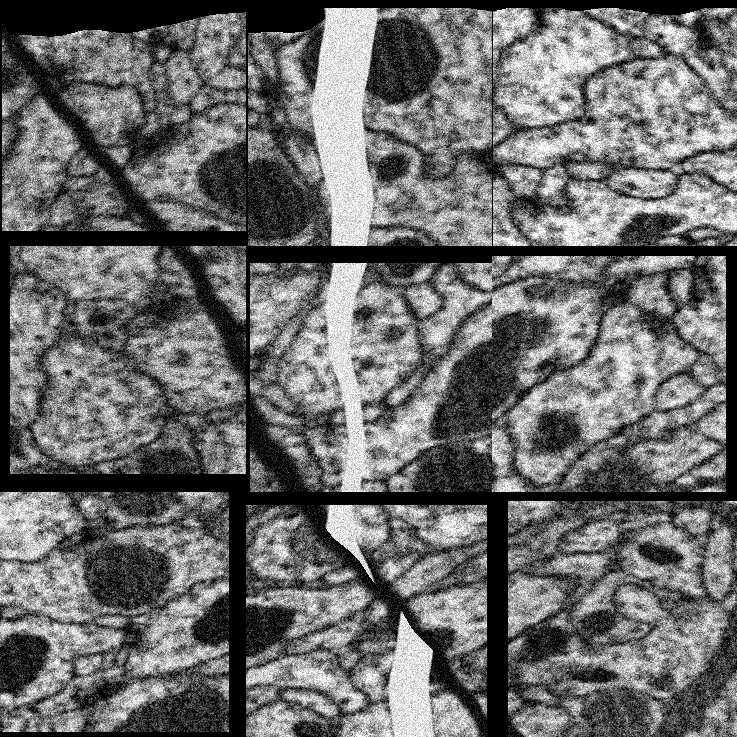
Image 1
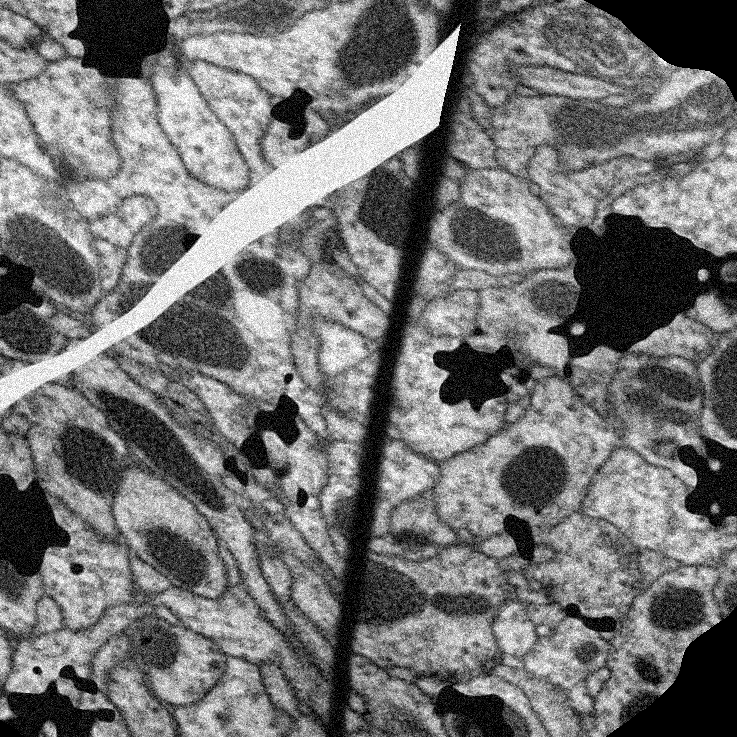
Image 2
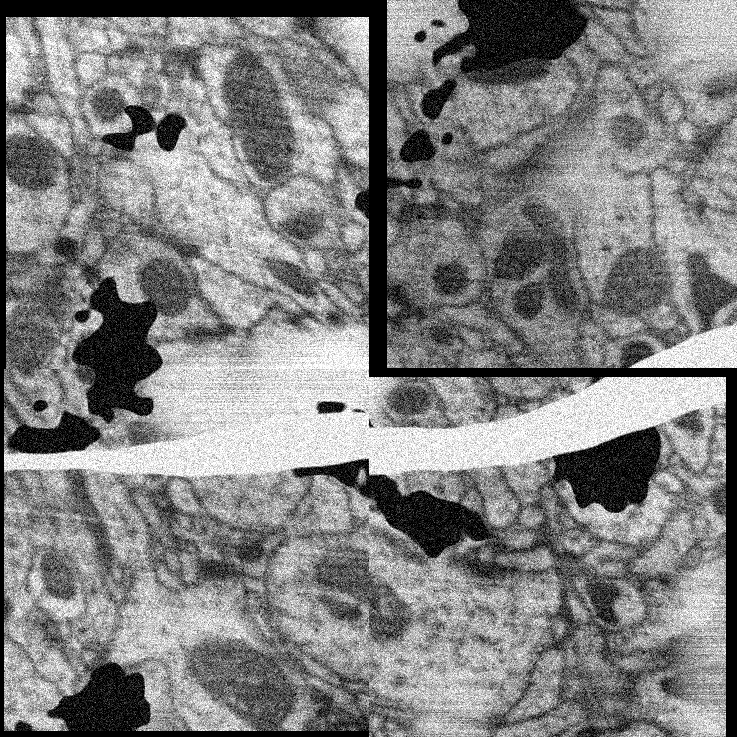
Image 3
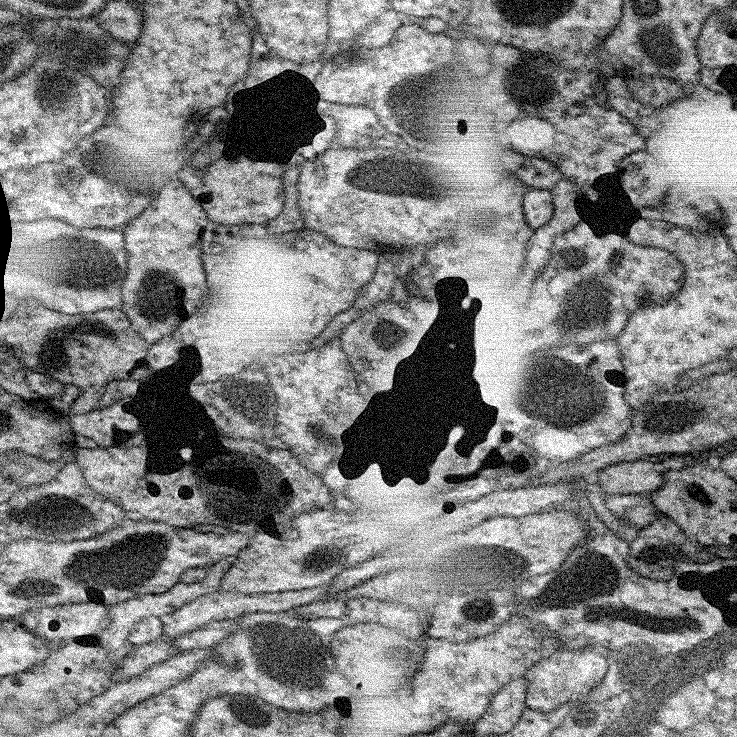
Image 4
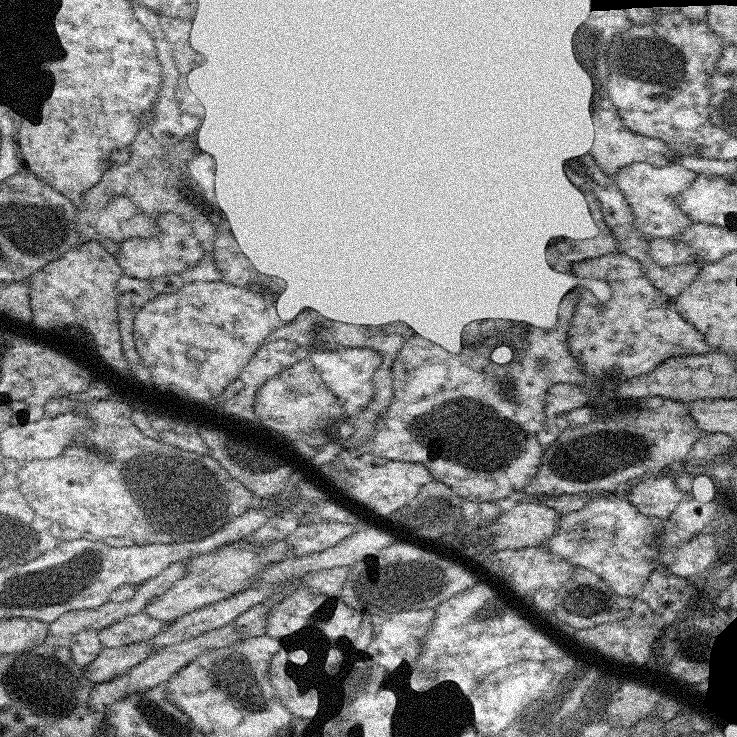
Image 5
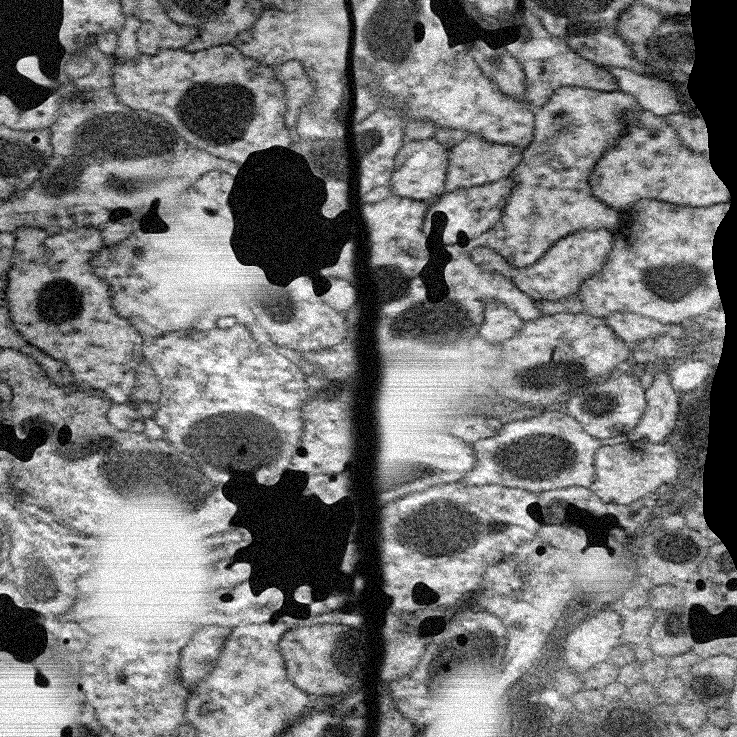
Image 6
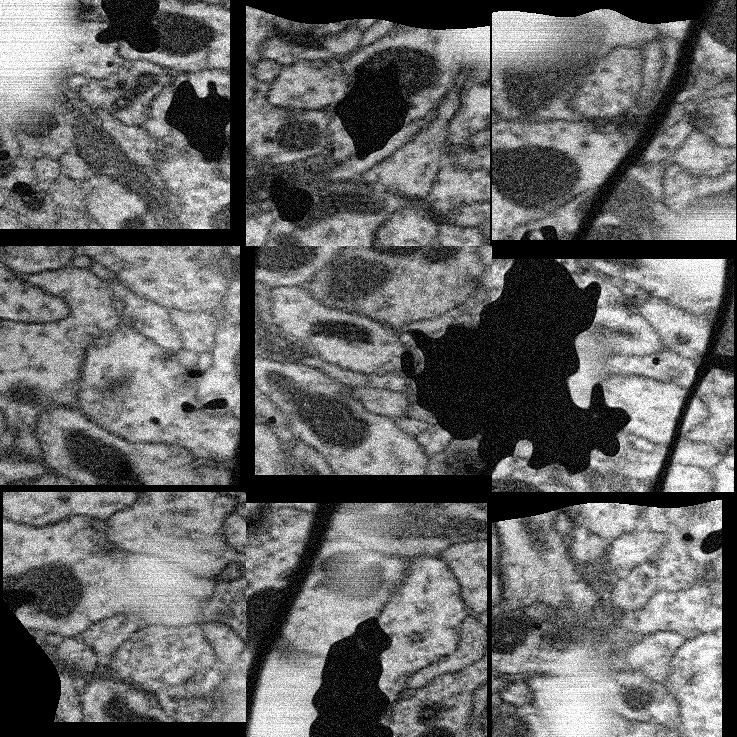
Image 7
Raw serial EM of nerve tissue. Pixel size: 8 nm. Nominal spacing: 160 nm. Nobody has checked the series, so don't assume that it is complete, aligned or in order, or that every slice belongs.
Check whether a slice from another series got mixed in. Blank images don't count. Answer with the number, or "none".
3

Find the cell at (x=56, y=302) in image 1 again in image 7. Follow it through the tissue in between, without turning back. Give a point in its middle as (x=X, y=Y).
(x=421, y=623)

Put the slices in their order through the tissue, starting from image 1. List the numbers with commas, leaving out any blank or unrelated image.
1, 4, 5, 2, 6, 7

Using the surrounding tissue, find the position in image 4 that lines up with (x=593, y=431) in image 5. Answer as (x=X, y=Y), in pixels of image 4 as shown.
(x=677, y=390)

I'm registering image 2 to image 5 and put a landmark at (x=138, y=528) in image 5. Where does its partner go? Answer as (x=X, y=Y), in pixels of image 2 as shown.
(x=375, y=641)

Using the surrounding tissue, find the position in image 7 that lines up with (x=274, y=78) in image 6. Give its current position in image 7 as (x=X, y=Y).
(x=707, y=652)

